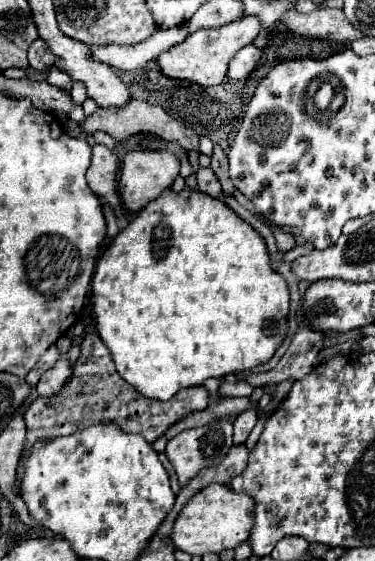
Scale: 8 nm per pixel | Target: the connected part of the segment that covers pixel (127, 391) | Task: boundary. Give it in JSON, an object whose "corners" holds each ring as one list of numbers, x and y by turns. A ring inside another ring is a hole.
{"corners":[[88,333,82,341,82,357,74,363,74,375,64,385,64,391,56,397,38,397,30,403,24,413,28,427,24,453,32,449,36,441,48,441,62,435,72,435,94,423,116,423,124,433,140,433,148,443,154,443,164,431,186,417,188,413,202,411,208,407,208,391,204,387,182,389,168,403,142,397,132,385,128,385,116,371,112,355,100,335]]}

